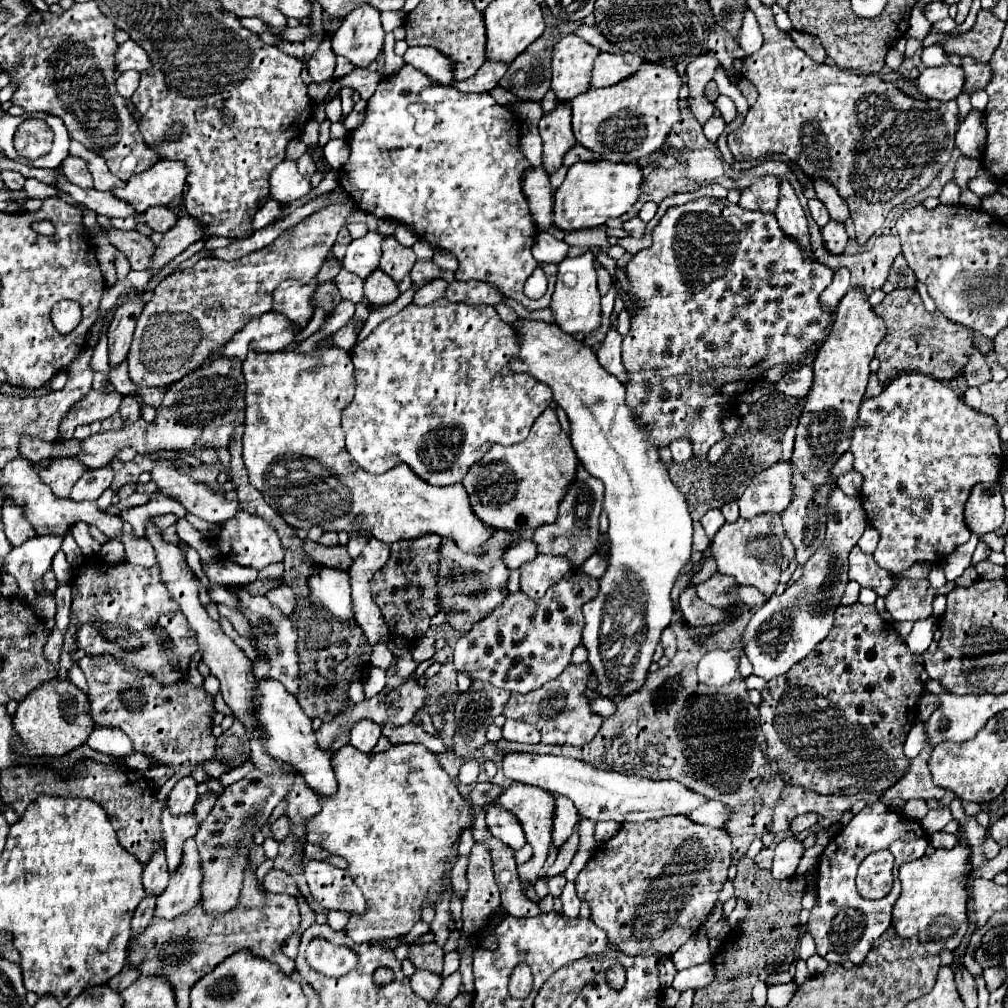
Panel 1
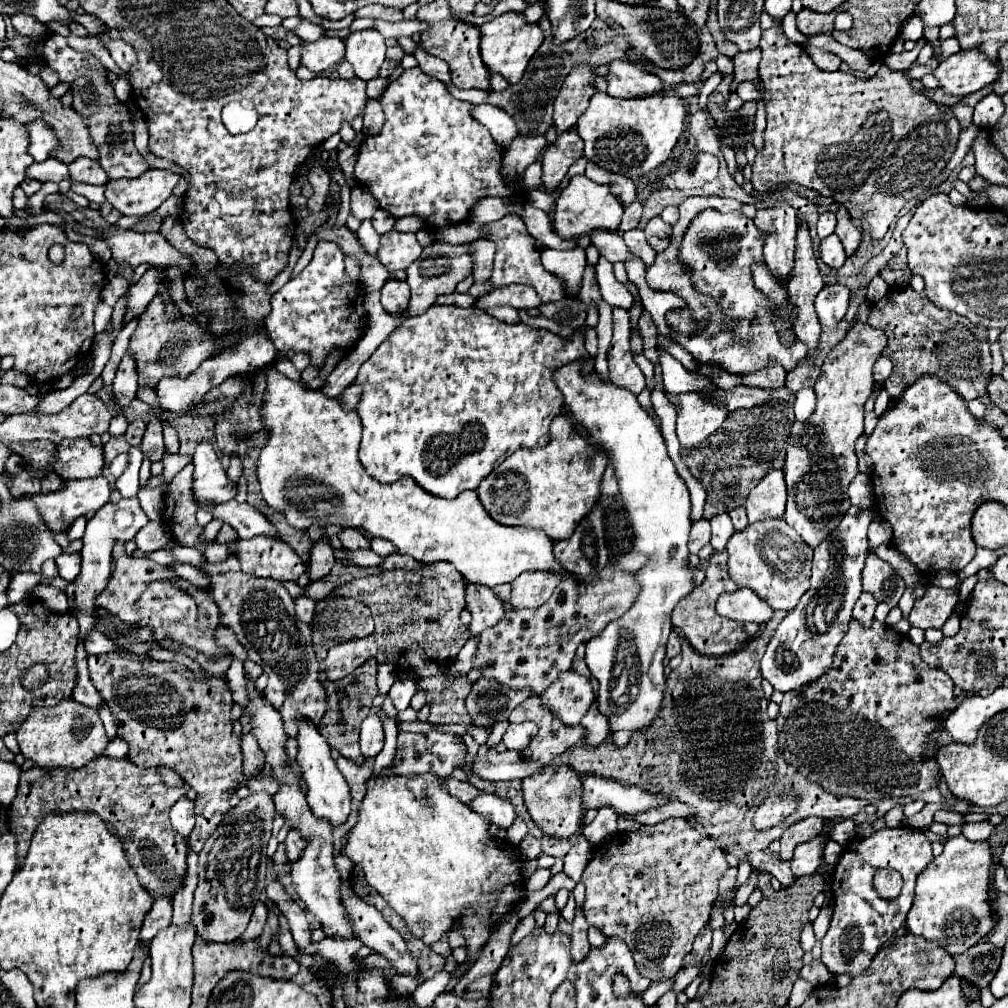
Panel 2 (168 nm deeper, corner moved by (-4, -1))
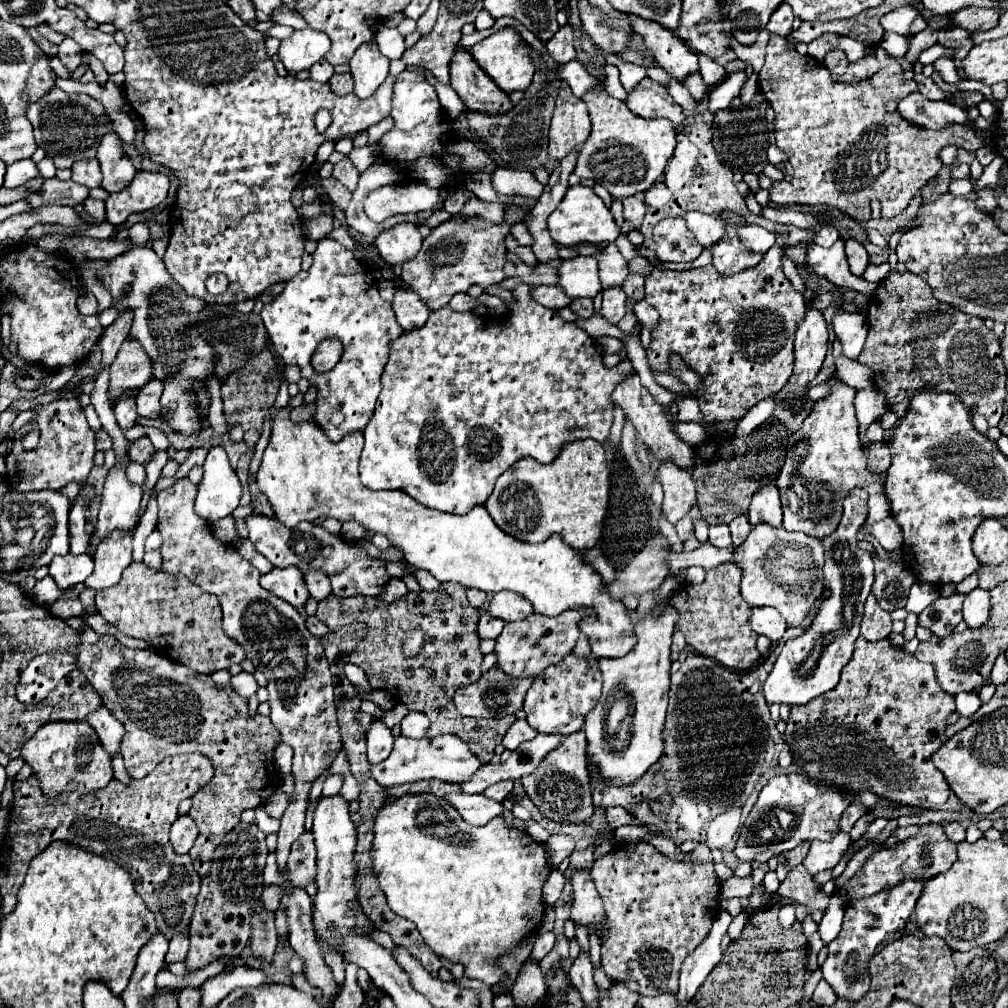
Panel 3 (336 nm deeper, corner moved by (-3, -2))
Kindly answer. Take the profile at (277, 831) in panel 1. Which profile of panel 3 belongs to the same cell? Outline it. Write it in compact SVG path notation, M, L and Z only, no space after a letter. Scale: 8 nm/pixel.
M310 831L292 843L288 857L288 879L294 887L306 887L316 879L316 847Z

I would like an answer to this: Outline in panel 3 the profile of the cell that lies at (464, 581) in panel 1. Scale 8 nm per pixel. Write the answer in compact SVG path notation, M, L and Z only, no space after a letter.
M484 613L478 623L478 635L480 639L496 639L502 633L502 627L504 627L504 621L492 619L492 615Z

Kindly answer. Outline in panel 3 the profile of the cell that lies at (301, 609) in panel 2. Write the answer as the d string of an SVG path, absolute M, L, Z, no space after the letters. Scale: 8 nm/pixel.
M308 617L308 619L306 619L306 627L308 627L308 631L310 631L314 637L318 637L318 639L326 637L328 631L330 631L318 617Z

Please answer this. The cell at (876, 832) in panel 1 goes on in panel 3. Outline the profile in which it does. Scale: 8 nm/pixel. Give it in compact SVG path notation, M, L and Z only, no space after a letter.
M906 879L900 883L900 887L880 891L880 895L874 895L872 899L860 899L860 903L850 903L846 907L844 925L840 935L828 945L830 955L826 963L822 965L822 973L826 983L834 989L838 999L856 1003L860 1001L868 989L870 989L870 975L868 975L868 961L876 953L878 943L900 929L904 929L910 913L914 911L914 905L924 889L924 883L916 883L914 879Z

